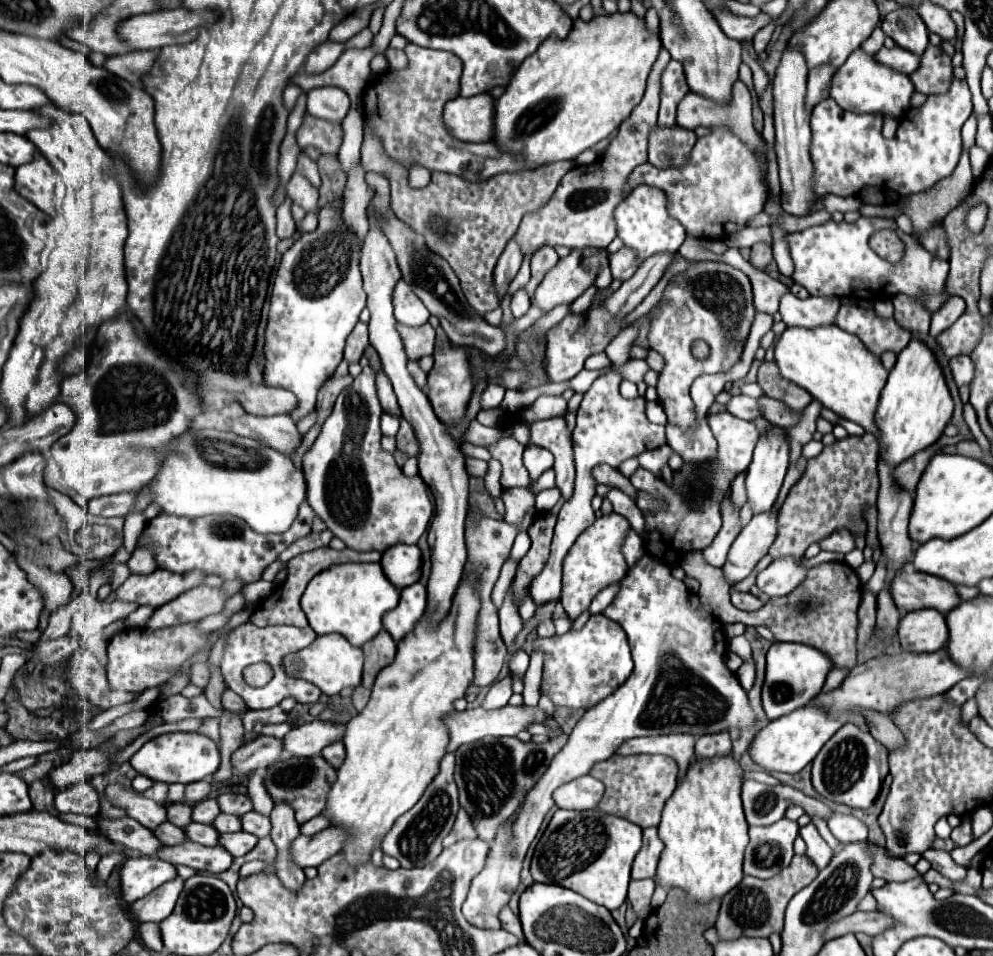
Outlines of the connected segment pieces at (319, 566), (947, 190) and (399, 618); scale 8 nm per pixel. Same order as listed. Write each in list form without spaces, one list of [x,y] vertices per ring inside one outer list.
[[[321,547],[321,549],[315,549],[315,551],[309,551],[309,553],[303,553],[303,555],[297,555],[293,557],[289,563],[287,563],[287,579],[275,587],[275,591],[259,603],[259,607],[255,609],[255,613],[251,615],[251,623],[259,625],[259,627],[267,627],[267,625],[295,625],[295,627],[309,627],[309,621],[299,605],[301,601],[301,595],[307,587],[307,583],[317,575],[321,573],[323,569],[331,567],[331,565],[337,565],[337,563],[357,563],[357,561],[379,561],[381,559],[381,553],[379,551],[369,551],[369,553],[359,553],[359,551],[353,551],[353,549],[343,549],[343,551],[335,551],[331,547]]]
[[[963,149],[959,165],[955,167],[955,173],[951,173],[947,181],[941,181],[939,185],[935,185],[935,189],[927,193],[909,195],[907,209],[903,213],[909,215],[913,221],[915,229],[913,235],[917,237],[919,229],[927,229],[943,221],[943,217],[967,197],[971,185],[973,185],[973,175],[969,165],[969,153]]]
[[[421,583],[409,585],[401,591],[399,605],[391,609],[391,613],[383,615],[383,627],[391,633],[395,641],[401,641],[425,613],[427,605],[427,589]]]

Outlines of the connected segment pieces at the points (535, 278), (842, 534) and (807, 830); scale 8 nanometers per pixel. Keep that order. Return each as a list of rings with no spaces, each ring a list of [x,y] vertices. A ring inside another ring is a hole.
[[[543,247],[543,249],[537,249],[533,253],[533,259],[531,259],[531,279],[529,279],[527,287],[525,287],[528,295],[535,293],[537,285],[543,281],[545,273],[549,269],[553,269],[557,265],[557,261],[559,261],[559,255],[555,253],[553,247]]]
[[[841,529],[841,531],[835,531],[833,535],[829,535],[827,539],[819,541],[819,545],[821,545],[823,551],[835,551],[835,553],[843,553],[845,555],[845,553],[855,549],[855,539],[853,539],[851,533]]]
[[[805,825],[799,829],[799,835],[803,837],[803,841],[807,843],[807,857],[817,865],[817,869],[823,869],[829,865],[833,851],[829,849],[829,845],[823,841],[823,837],[819,835],[819,831],[815,829],[815,825]]]

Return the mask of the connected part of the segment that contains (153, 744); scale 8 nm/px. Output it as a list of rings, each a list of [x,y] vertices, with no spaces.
[[[167,733],[147,741],[131,759],[133,769],[153,781],[163,783],[193,783],[213,775],[219,767],[219,749],[217,745],[199,733]]]

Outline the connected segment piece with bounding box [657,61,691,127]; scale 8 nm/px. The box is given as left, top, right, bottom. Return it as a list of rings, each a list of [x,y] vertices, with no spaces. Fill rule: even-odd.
[[[671,61],[661,77],[661,109],[659,109],[659,121],[657,121],[659,127],[677,125],[675,123],[677,105],[687,93],[691,93],[691,89],[685,81],[683,65],[679,65],[679,61]]]

